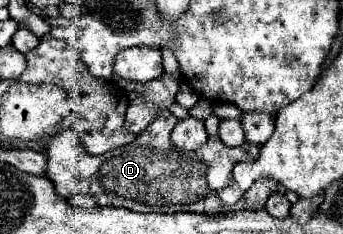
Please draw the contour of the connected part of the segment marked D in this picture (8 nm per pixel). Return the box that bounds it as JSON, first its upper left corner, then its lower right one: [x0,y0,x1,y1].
[45,111,279,215]

